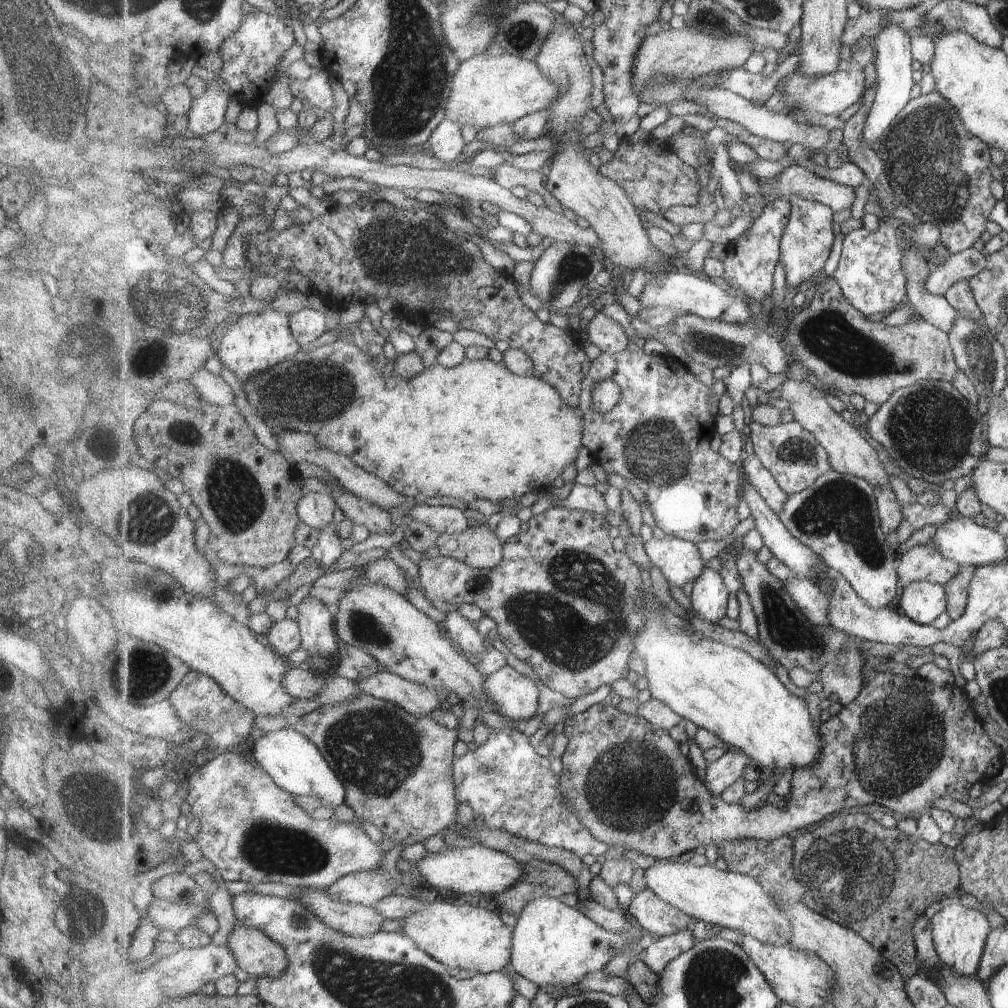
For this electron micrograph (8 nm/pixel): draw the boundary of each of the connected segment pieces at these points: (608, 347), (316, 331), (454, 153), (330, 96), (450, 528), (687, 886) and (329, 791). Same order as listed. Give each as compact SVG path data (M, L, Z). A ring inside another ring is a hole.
M600 312L587 325L586 332L590 342L603 353L618 354L628 349L631 344L618 318L609 318Z
M309 308L292 314L290 326L301 346L315 342L319 336L327 332L327 316L325 315Z
M448 118L444 119L427 143L428 152L433 152L441 161L449 163L455 161L468 146L463 140L461 128L459 123Z
M317 68L317 73L311 79L295 80L289 88L295 98L299 96L303 100L305 109L314 106L332 112L335 108L335 92L331 81L327 72Z
M420 503L408 511L407 516L429 524L439 535L447 532L461 534L469 527L468 514L449 506L433 507Z
M654 859L653 865L645 870L646 885L653 893L656 893L665 903L685 912L695 921L703 921L709 929L726 927L734 929L741 934L756 937L758 940L771 945L785 945L792 938L792 925L787 916L780 910L780 906L771 897L755 878L750 875L741 875L732 871L721 871L711 864L693 866L693 864L670 862L669 859Z
M290 726L279 731L265 733L262 738L257 738L253 743L251 750L256 763L281 789L291 795L320 797L326 805L334 808L339 804L345 804L344 782L336 776L335 770L323 754L323 750L302 730Z

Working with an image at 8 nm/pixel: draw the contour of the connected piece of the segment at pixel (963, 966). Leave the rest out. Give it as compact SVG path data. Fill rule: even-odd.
M952 900L941 905L940 911L931 920L935 949L941 962L960 974L974 976L979 971L988 937L992 932L987 914Z

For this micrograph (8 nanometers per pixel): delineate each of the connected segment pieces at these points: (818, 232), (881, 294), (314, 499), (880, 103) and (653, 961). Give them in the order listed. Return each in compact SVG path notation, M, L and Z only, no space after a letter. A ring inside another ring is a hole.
M794 193L787 198L792 207L792 214L782 237L781 262L788 286L796 288L807 278L815 278L823 273L823 266L831 256L831 248L833 248L833 240L835 240L834 211L829 206L802 198Z
M896 217L887 221L879 219L879 229L875 232L861 227L847 234L842 244L842 256L837 270L832 274L832 278L841 286L844 296L857 308L858 312L867 317L878 318L892 312L902 306L903 300L908 297L907 278L902 270L904 250L907 246L915 246L921 255L925 255L930 262L930 250L941 241L942 231L940 225L935 222L927 222L917 227L909 227Z
M311 492L304 494L298 505L300 520L309 527L323 531L333 523L333 512L337 508L336 501L327 494Z
M890 23L880 34L874 38L876 50L876 73L878 80L877 97L875 98L871 113L868 114L863 128L863 141L869 145L880 142L887 134L893 120L903 112L911 99L913 82L914 59L912 56L912 36L900 25Z
M691 928L680 932L659 937L655 942L648 943L642 957L644 962L656 974L661 975L663 970L681 954L691 950L698 944Z

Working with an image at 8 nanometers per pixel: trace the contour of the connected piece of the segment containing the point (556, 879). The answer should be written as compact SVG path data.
M534 861L529 864L523 864L526 868L526 874L519 878L511 888L499 892L493 896L493 900L501 907L500 912L505 912L509 915L518 916L523 910L524 906L530 901L542 897L562 897L565 894L572 894L577 892L577 880L574 875L571 875L567 870L554 863L547 863L546 861Z

